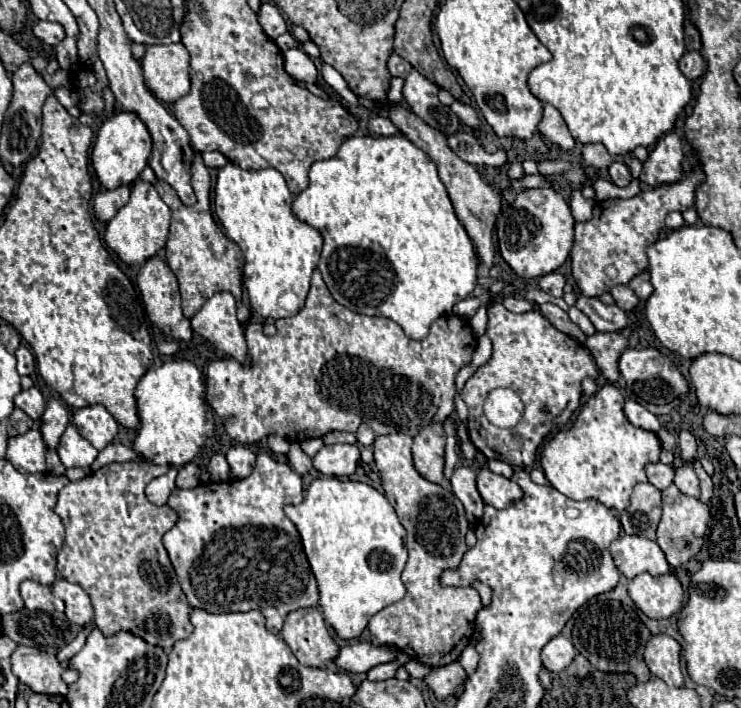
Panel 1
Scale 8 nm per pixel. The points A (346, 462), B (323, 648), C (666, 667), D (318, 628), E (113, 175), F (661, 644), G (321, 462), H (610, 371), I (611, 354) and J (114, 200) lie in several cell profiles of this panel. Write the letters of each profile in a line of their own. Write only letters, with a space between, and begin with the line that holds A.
A G
B D
C F
E
H I
J

